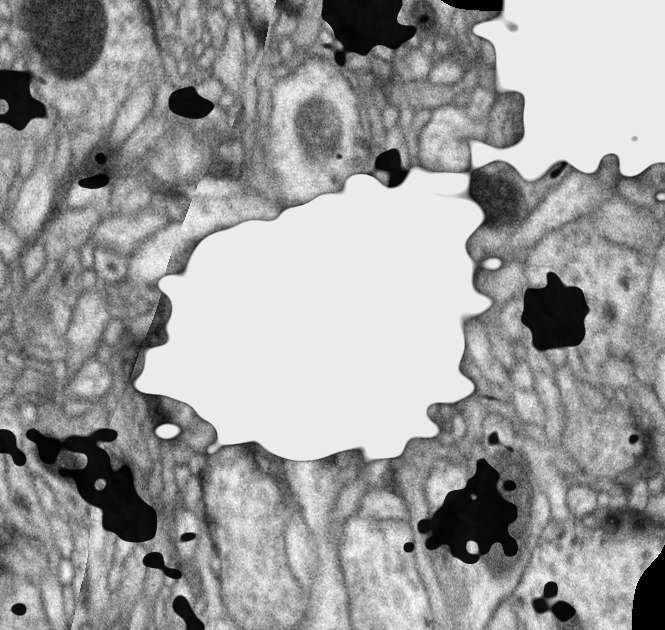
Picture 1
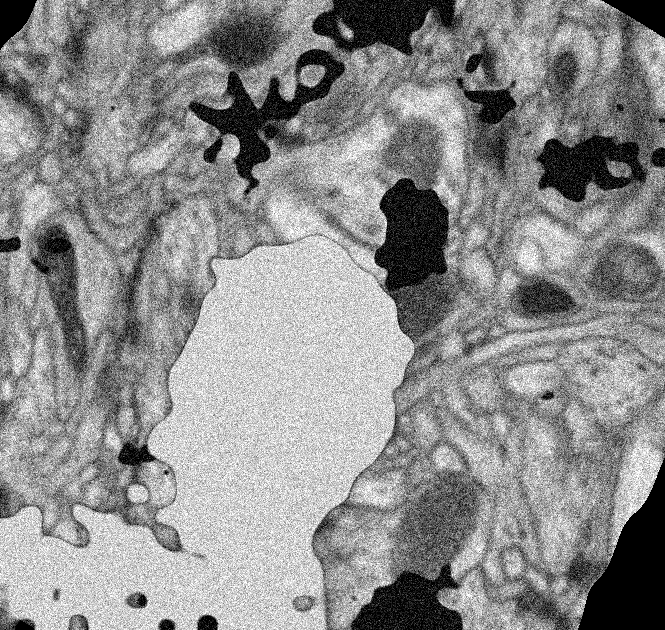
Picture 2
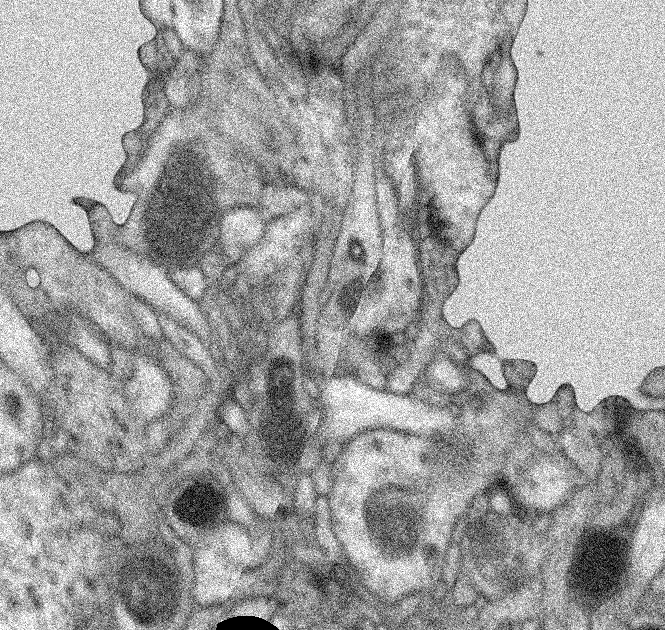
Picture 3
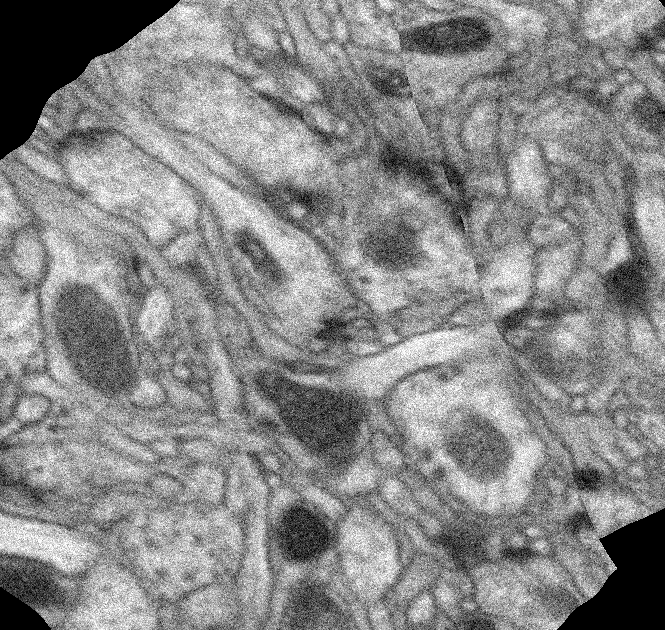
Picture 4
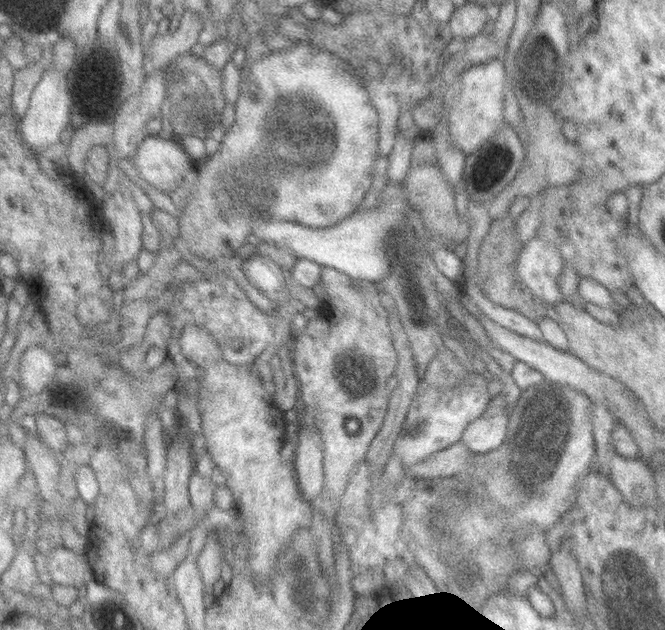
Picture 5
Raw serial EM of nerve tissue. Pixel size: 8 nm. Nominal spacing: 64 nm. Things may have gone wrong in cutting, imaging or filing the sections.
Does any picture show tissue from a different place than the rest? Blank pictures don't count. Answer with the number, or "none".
none

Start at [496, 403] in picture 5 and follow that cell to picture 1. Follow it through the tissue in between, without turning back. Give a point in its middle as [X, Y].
[447, 481]

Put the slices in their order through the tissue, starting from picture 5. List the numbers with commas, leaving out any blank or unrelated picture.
5, 3, 2, 4, 1

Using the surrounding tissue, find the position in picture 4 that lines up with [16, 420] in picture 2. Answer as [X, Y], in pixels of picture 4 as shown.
[357, 0]

